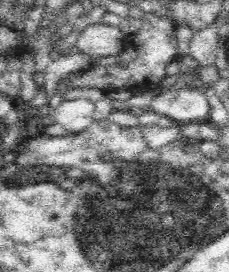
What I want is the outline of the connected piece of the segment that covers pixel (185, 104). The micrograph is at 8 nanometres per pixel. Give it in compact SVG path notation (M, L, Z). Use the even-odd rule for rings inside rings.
M192 84L156 95L147 109L184 124L206 121L210 105L201 88Z

